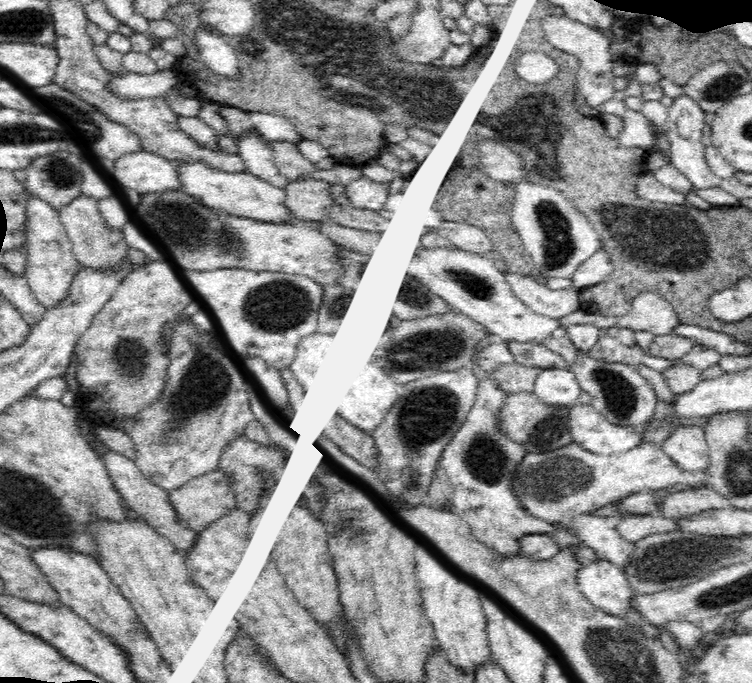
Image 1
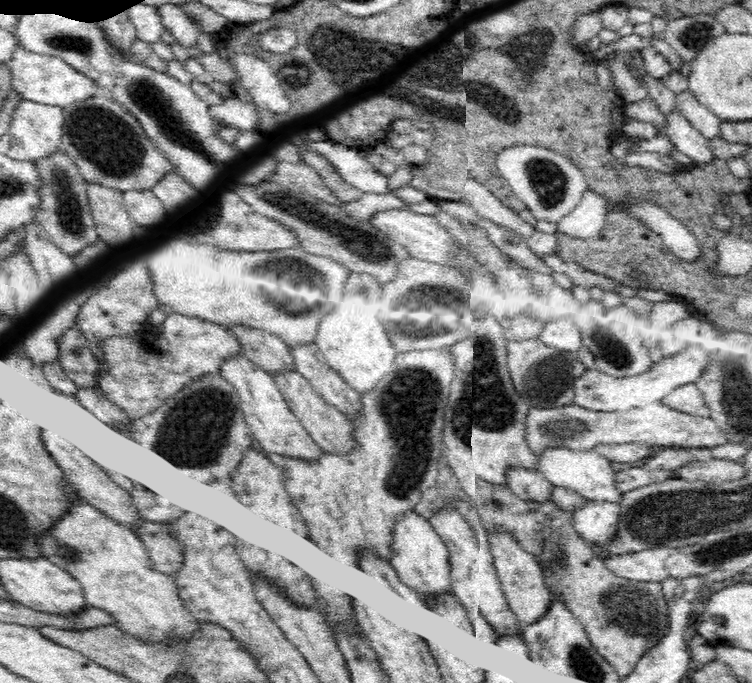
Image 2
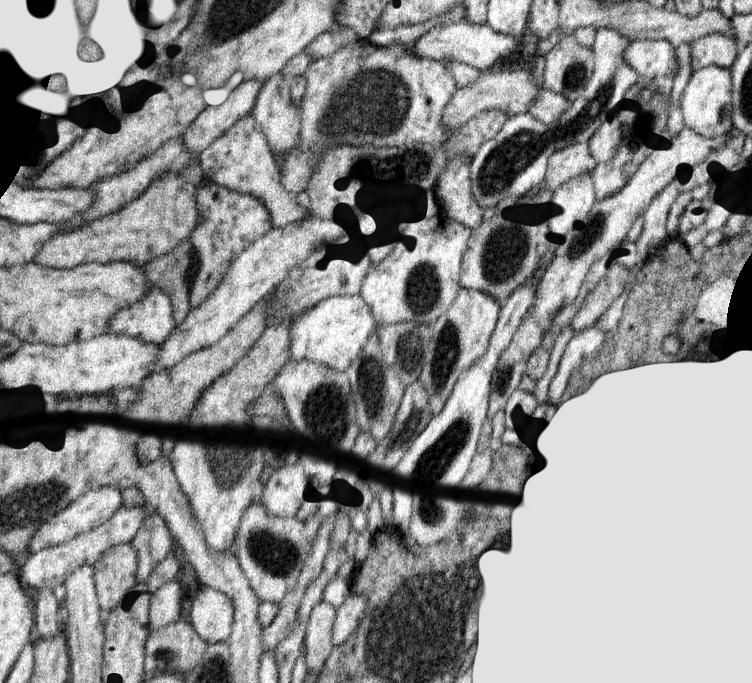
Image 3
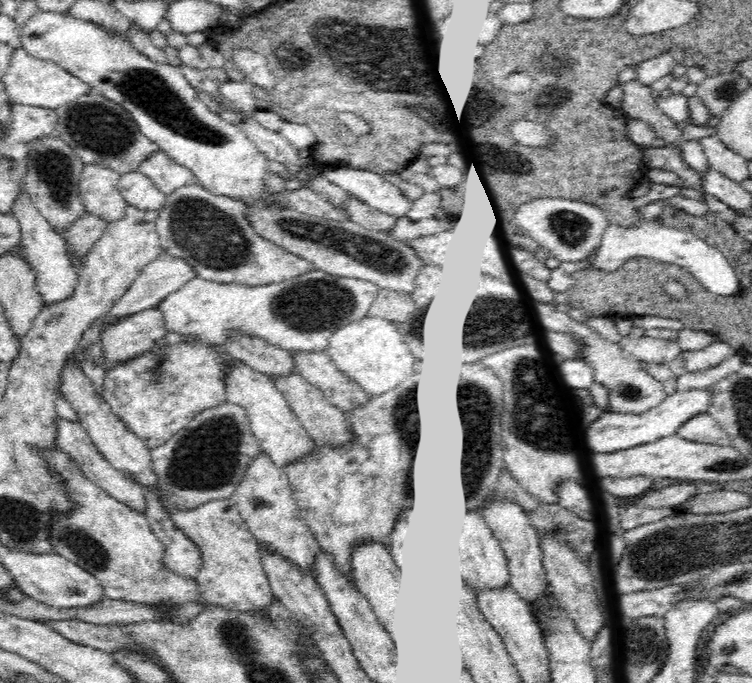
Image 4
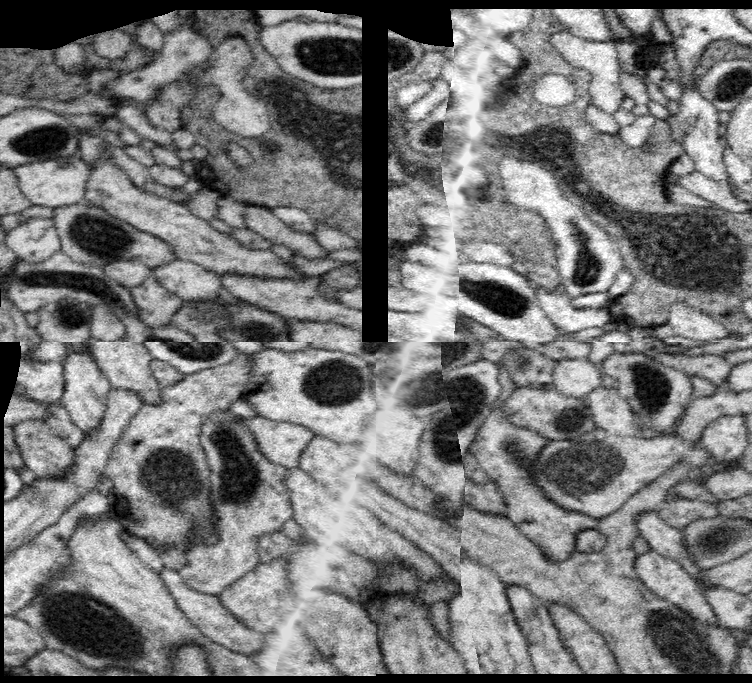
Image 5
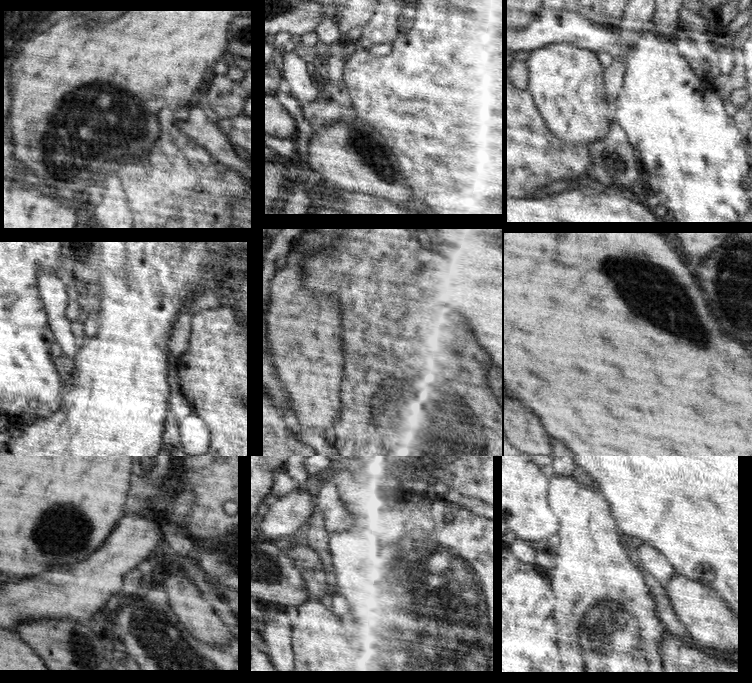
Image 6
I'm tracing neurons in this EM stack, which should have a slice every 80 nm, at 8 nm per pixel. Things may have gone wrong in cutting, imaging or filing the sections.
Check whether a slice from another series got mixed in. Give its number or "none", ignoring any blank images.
6

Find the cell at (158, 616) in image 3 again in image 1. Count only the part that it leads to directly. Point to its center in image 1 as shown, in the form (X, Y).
(686, 501)

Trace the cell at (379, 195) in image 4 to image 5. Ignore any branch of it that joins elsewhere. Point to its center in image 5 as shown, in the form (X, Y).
(418, 278)

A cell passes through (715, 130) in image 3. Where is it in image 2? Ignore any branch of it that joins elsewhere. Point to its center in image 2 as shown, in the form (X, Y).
(48, 80)

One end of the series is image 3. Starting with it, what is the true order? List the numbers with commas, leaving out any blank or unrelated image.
3, 5, 1, 2, 4

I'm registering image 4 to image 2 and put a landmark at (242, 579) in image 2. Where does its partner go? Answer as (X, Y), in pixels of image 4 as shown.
(262, 572)

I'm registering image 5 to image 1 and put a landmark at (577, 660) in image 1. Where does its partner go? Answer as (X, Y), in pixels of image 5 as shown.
(638, 643)

